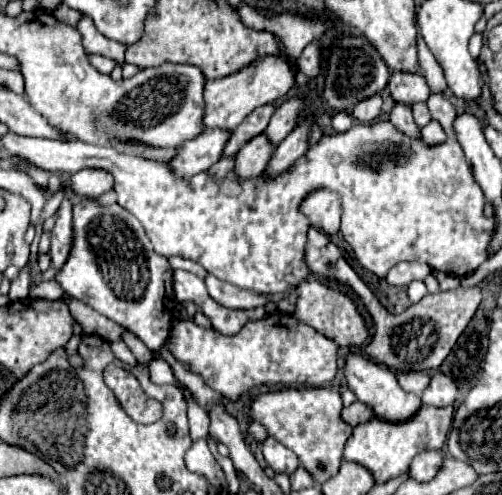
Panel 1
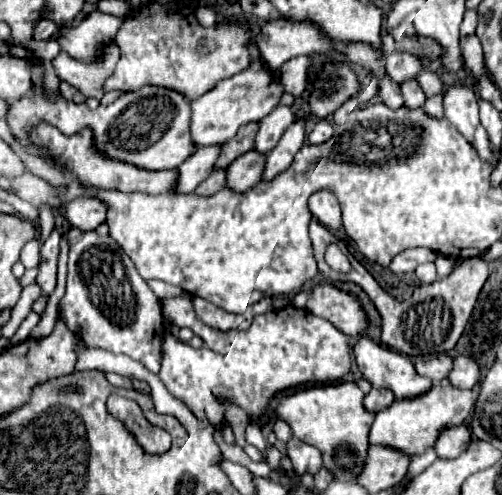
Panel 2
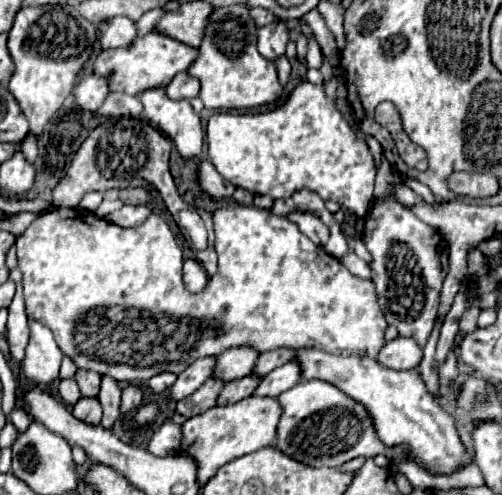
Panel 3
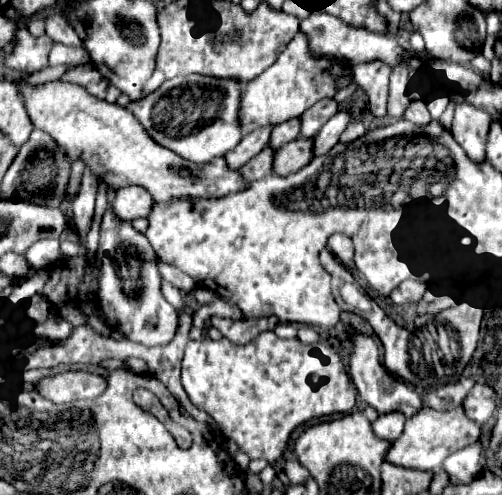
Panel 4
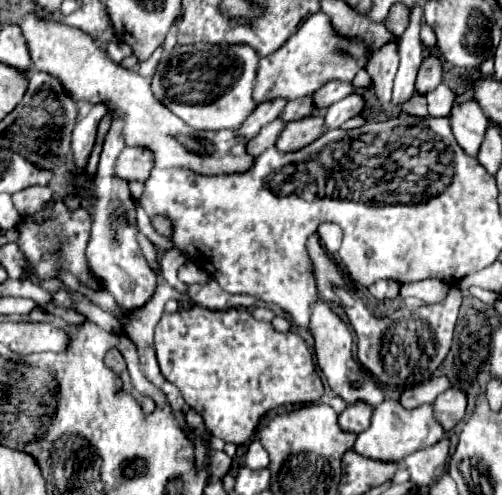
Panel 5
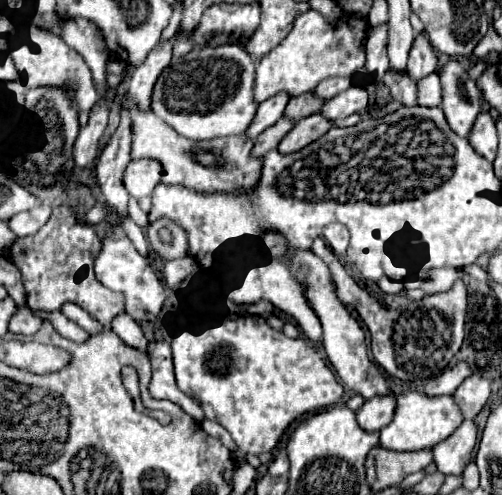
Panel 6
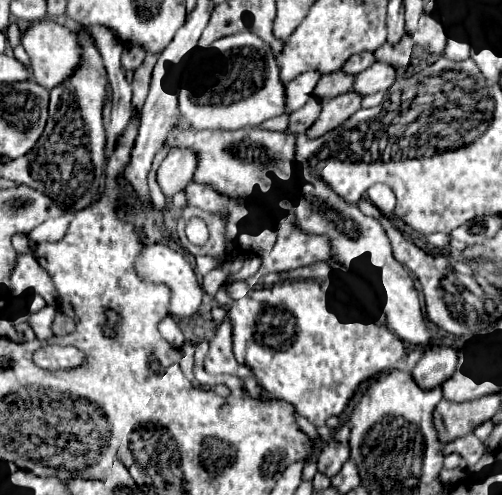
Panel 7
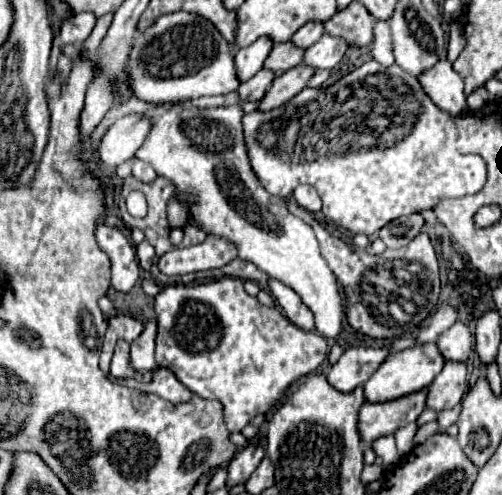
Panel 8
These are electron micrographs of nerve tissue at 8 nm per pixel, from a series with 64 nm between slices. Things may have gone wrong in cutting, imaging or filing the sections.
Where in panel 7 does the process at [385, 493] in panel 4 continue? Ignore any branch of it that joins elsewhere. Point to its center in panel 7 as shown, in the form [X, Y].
[459, 419]

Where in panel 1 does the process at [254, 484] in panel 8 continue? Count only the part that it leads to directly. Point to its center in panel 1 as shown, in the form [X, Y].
[301, 479]

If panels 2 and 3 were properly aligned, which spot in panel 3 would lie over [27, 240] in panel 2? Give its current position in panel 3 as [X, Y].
[473, 339]

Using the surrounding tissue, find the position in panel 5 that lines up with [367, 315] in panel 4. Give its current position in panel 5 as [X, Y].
[344, 306]

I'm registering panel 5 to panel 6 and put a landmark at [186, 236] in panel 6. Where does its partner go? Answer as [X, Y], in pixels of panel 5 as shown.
[182, 225]

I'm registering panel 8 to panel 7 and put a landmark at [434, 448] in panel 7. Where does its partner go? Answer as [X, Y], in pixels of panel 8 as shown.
[351, 450]

